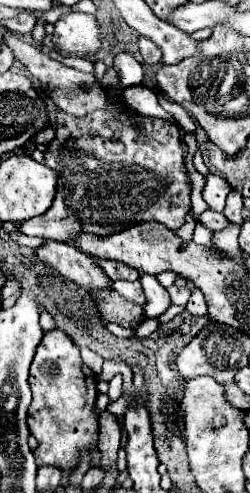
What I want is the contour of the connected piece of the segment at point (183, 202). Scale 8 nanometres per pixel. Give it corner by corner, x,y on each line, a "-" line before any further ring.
59,113
57,115
57,137
51,141
47,153
45,153
45,165
55,169
59,179
57,179
57,197
53,201
53,205
49,207
49,213
43,213
41,217
35,217
35,219
29,219
29,221
23,221
19,227
21,227
21,233
25,235
35,235
35,237
43,237
43,239
55,239
55,241
65,241
65,243
71,243
75,239
77,233
85,231
85,233
93,233
97,237
103,237
103,235
111,235
111,233
119,233
121,229
127,229
129,225
135,225
135,223
143,223
143,221
157,221
157,223
163,223
167,225
171,231
179,229
183,223
185,223
185,215
189,213
191,209
191,185
187,181
187,175
185,175
185,163
183,163
183,149
181,149
181,133
179,133
179,127
175,127
173,123
169,121
163,121
163,119
153,119
153,117
141,117
141,121
145,121
145,133
133,133
133,129
125,129
125,125
121,125
121,121
117,121
113,115
109,113
89,113
85,117
75,117
75,115
67,115
67,113

